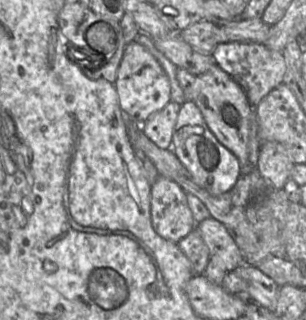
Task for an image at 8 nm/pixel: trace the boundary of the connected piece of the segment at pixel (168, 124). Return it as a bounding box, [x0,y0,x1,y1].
[140,101,180,149]

